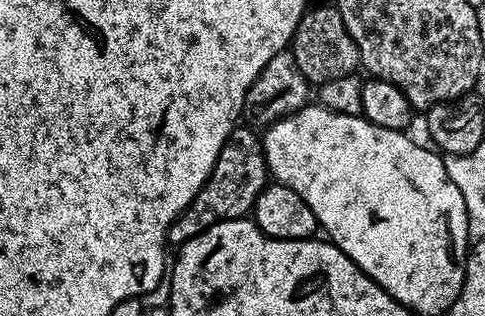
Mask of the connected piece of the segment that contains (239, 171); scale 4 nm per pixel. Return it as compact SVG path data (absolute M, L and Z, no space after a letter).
M237 127L225 139L225 147L221 147L221 155L217 155L217 163L213 163L213 171L209 179L197 191L197 195L181 211L181 215L169 227L167 244L178 247L201 235L209 227L222 221L237 221L246 218L255 208L255 200L269 184L267 160L263 154L263 142L260 134L251 127Z

